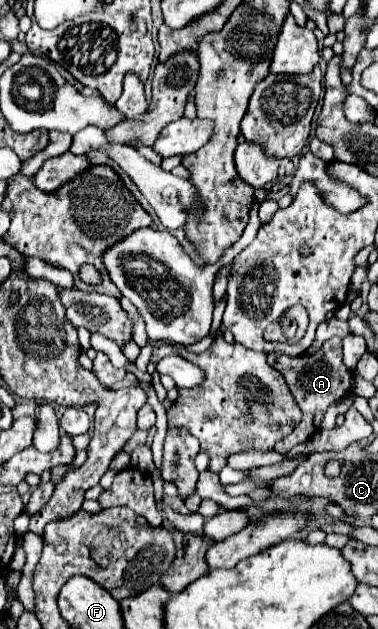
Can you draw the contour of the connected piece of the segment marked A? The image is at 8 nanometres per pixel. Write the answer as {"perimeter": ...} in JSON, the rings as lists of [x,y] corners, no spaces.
{"perimeter":[[[334,336],[320,350],[316,350],[314,354],[308,354],[308,352],[302,354],[302,356],[286,356],[282,352],[268,354],[268,362],[284,376],[290,392],[294,392],[298,396],[294,400],[298,402],[298,406],[304,414],[302,422],[294,428],[294,432],[274,446],[276,452],[288,452],[296,444],[306,442],[320,428],[320,422],[322,422],[322,416],[324,416],[326,408],[332,406],[334,402],[338,402],[340,398],[344,398],[350,392],[354,376],[352,376],[352,370],[346,368],[340,352],[342,352],[342,338]]]}

